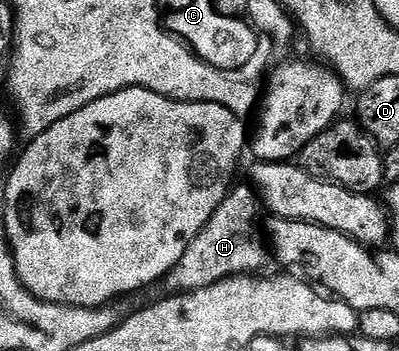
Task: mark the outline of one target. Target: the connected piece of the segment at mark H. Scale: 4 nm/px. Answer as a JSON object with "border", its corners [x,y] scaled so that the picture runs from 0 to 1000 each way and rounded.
{"border":[[[586,527],[574,553],[549,581],[529,627],[496,661],[489,684],[459,718],[459,741],[439,752],[426,781],[414,783],[409,815],[424,832],[461,832],[519,821],[561,792],[596,786],[644,786],[679,746],[679,712],[667,681],[644,658],[644,618],[659,610],[659,587],[649,556],[632,527]]]}

